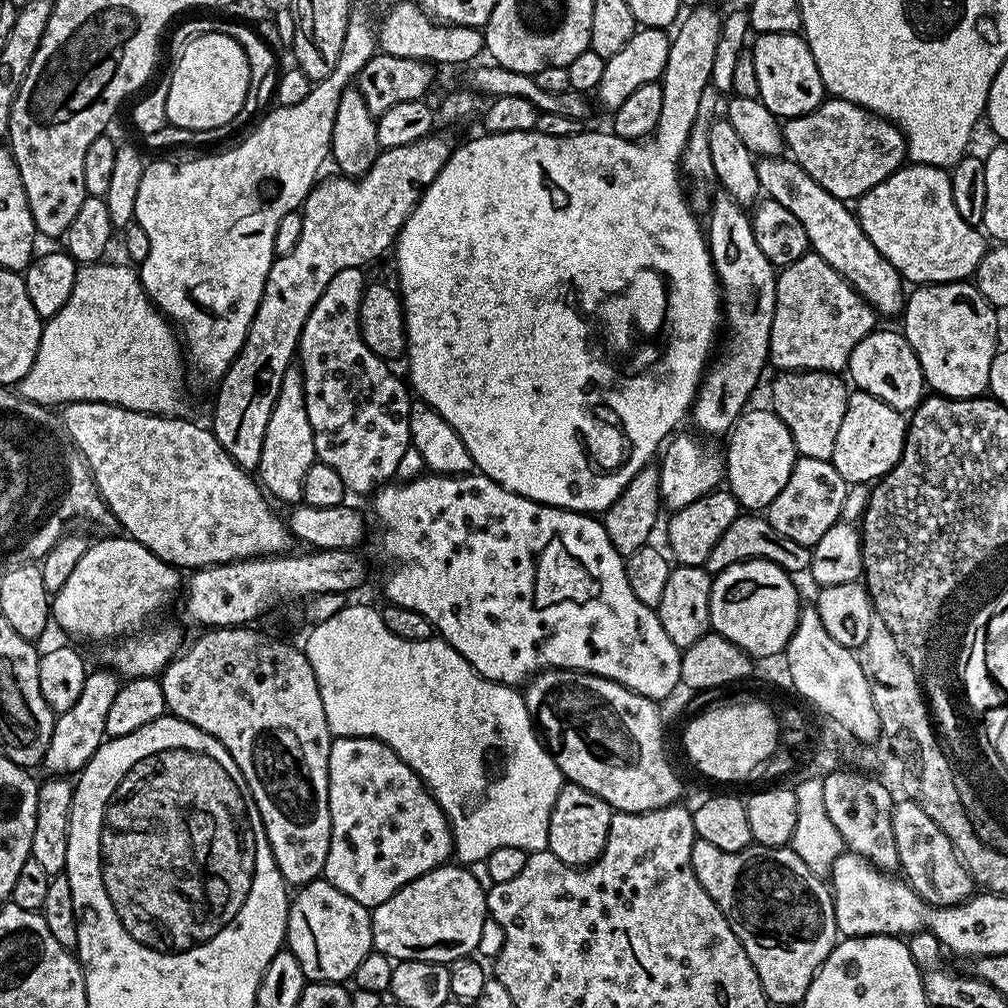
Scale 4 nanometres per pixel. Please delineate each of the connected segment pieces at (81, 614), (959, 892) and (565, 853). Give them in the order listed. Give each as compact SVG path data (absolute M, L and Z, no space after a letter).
M127 535L112 536L109 540L89 543L86 554L74 566L70 578L62 590L54 593L50 600L50 616L64 632L77 636L80 640L116 640L127 632L136 632L144 624L147 616L155 614L159 608L168 604L168 595L179 589L182 584L181 573L175 567L156 557L146 546L129 538Z
M911 798L897 799L892 805L892 825L894 826L894 846L898 846L899 871L908 885L927 904L935 908L954 908L964 903L974 892L974 881L968 868L960 860L956 848L946 834Z
M565 783L550 814L547 851L553 852L564 864L571 864L573 868L593 864L606 846L613 811L605 800L598 798L598 794L590 794L590 790L577 784Z

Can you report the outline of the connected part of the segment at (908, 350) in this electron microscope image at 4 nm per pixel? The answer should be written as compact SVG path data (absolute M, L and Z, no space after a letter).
M873 330L869 336L862 338L862 342L858 342L858 346L854 346L848 359L847 379L853 385L856 383L855 387L859 391L886 402L892 408L897 408L901 414L911 413L926 396L922 366L903 331L880 331Z

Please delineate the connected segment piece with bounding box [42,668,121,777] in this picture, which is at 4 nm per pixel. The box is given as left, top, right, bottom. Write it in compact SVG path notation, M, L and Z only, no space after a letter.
M106 668L91 671L83 683L82 696L67 711L56 716L54 730L51 731L50 744L47 746L43 771L53 777L70 776L79 773L105 740L107 711L110 710L114 696L120 689L119 677Z

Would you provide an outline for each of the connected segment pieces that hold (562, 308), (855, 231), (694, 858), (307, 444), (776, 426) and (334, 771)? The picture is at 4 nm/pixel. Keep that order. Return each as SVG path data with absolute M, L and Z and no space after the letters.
M707 6L691 9L679 21L678 27L675 29L675 32L677 31L676 36L674 32L668 46L666 70L662 77L662 87L664 89L662 114L660 115L660 121L656 124L656 131L651 136L637 142L622 138L608 130L605 130L605 132L583 130L574 133L572 136L551 136L550 134L538 133L535 130L481 134L482 136L476 136L473 140L466 141L461 148L456 146L451 149L448 161L442 166L441 172L420 195L420 201L416 203L414 210L406 218L402 230L396 235L394 253L396 252L397 281L395 280L395 283L398 285L400 300L404 303L404 330L408 335L406 361L408 360L409 377L407 376L407 379L410 381L411 391L421 401L434 410L438 410L438 414L442 414L442 418L446 418L446 422L450 422L450 426L454 426L458 438L462 438L466 450L470 450L473 465L483 475L489 476L491 480L498 482L503 488L518 493L519 496L525 496L539 504L548 504L552 508L566 508L570 512L602 514L620 497L622 490L626 490L626 486L630 486L634 474L638 474L644 468L649 467L651 460L648 459L652 455L655 457L661 451L665 441L679 429L676 427L679 426L680 419L683 416L685 419L689 415L692 401L696 398L696 389L700 387L700 381L703 380L704 373L710 363L708 351L712 348L712 335L715 334L716 327L721 327L722 324L722 293L718 287L716 272L712 269L712 253L708 246L705 229L702 227L701 221L700 224L696 221L699 220L697 213L692 211L686 199L685 189L682 187L682 173L679 163L680 156L684 153L686 138L690 134L691 127L694 126L698 98L701 97L702 90L709 88L712 83L714 50L718 50L718 34L720 33L721 23L721 13L718 14L714 9L707 8Z
M766 156L756 160L756 169L761 193L767 199L786 206L786 210L802 222L809 249L834 266L834 270L838 270L840 277L871 306L873 312L881 317L899 317L906 303L905 281L900 272L882 258L878 246L866 238L855 211L845 201L822 190L822 186L818 186L818 182L814 182L814 178L810 178L810 174L806 174L806 170L791 158Z
M698 838L692 847L690 862L694 866L698 882L702 882L702 890L706 890L710 898L714 898L726 922L730 922L730 930L734 930L738 942L742 942L762 982L765 996L773 1005L799 1005L822 962L826 962L838 943L829 885L821 877L811 873L806 863L788 846L771 848L753 842L737 852L727 852Z
M293 366L286 370L282 378L274 410L270 410L270 422L266 422L266 438L262 438L258 480L273 501L281 500L284 504L296 506L301 503L302 478L306 478L306 470L310 470L314 463L317 463L314 430L310 430L310 417L306 415L304 383L299 367Z
M749 407L732 425L732 431L726 436L726 484L744 510L767 509L768 504L774 502L774 498L778 498L778 490L786 486L786 478L790 478L790 470L794 470L798 459L796 447L790 438L790 430L777 418L775 412L764 408Z
M337 736L328 763L330 850L323 879L364 908L377 908L414 878L440 867L453 855L452 828L420 776L398 753L373 736Z

